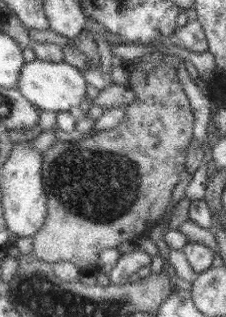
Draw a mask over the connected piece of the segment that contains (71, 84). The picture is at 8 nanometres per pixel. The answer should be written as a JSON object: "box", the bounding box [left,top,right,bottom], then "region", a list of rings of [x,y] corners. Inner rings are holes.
{"box":[16,59,87,112],"region":[[[34,59],[24,62],[16,84],[16,88],[33,106],[51,112],[76,111],[79,104],[86,100],[87,83],[77,67],[61,62],[47,62]]]}

